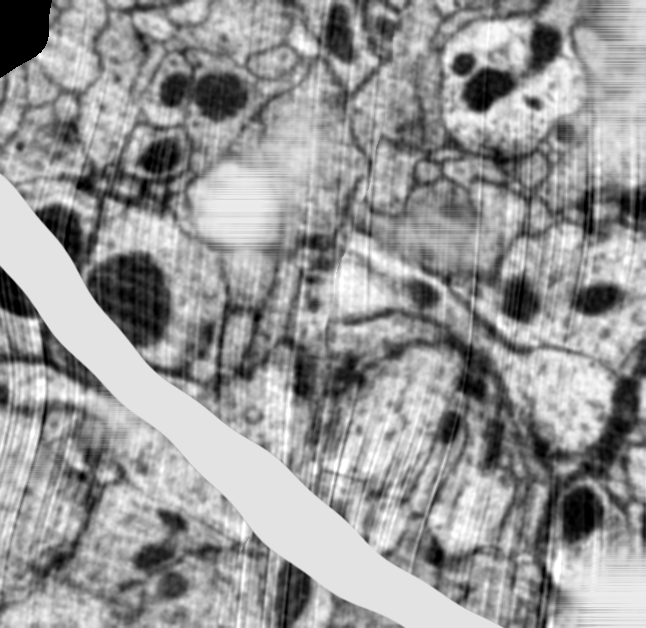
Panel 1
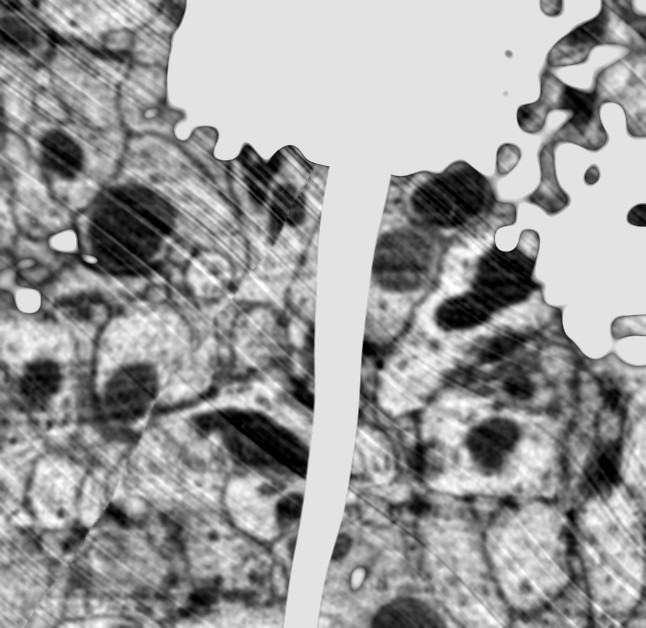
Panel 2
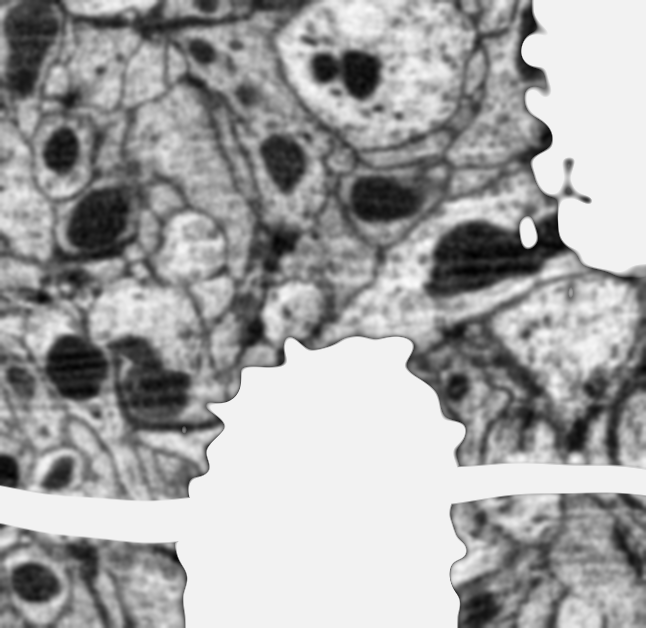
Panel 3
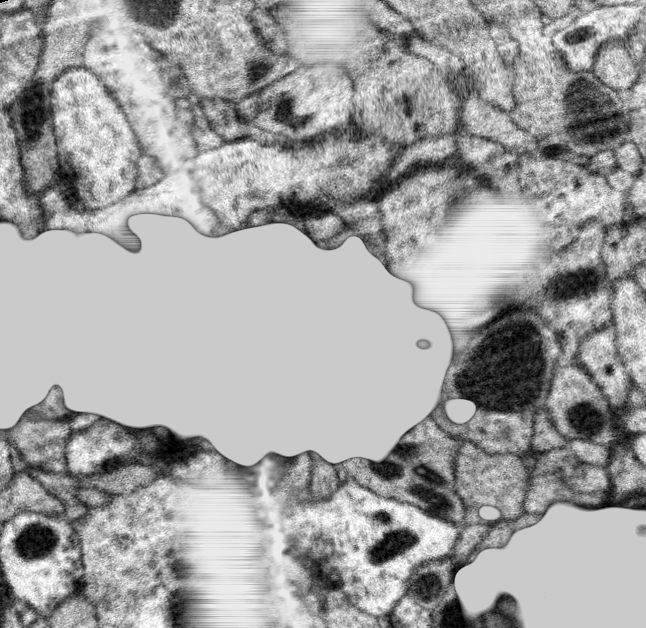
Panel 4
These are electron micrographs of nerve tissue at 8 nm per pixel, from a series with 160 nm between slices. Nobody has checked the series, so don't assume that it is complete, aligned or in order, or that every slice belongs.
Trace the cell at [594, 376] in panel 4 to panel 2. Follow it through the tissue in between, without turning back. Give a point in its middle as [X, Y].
[40, 211]

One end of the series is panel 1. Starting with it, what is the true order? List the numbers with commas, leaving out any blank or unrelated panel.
1, 3, 2, 4

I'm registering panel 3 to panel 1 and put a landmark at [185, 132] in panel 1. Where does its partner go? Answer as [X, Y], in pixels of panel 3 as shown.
[92, 197]

